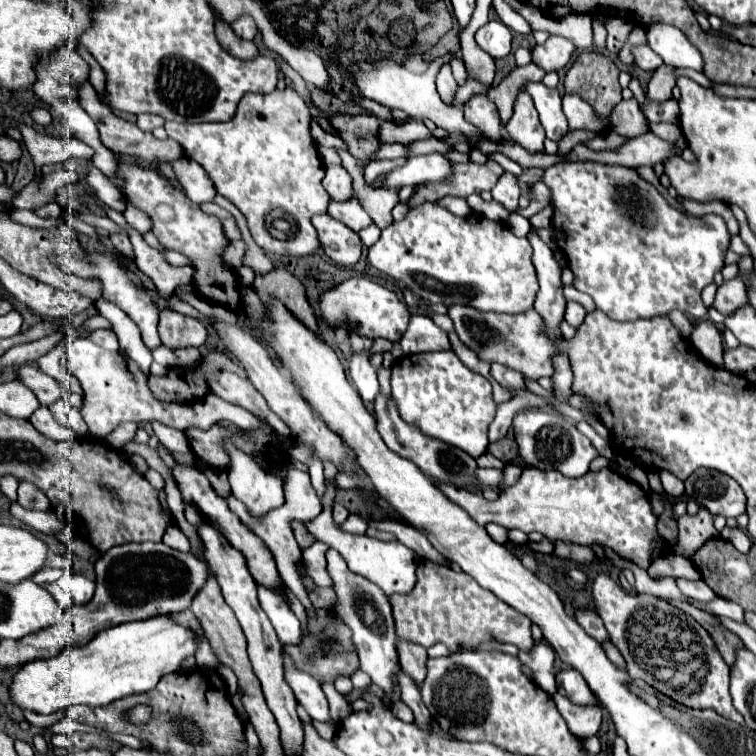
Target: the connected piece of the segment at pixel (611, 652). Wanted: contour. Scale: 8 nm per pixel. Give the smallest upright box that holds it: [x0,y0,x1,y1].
[604,642,626,670]

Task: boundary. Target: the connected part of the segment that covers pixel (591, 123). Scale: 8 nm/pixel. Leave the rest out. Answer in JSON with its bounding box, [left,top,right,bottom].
[562,96,608,130]

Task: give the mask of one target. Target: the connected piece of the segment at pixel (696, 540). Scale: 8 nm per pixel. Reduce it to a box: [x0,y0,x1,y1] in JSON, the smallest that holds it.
[672,508,718,556]

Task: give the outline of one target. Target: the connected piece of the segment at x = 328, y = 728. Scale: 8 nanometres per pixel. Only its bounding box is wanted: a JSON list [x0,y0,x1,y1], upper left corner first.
[312,720,336,740]

